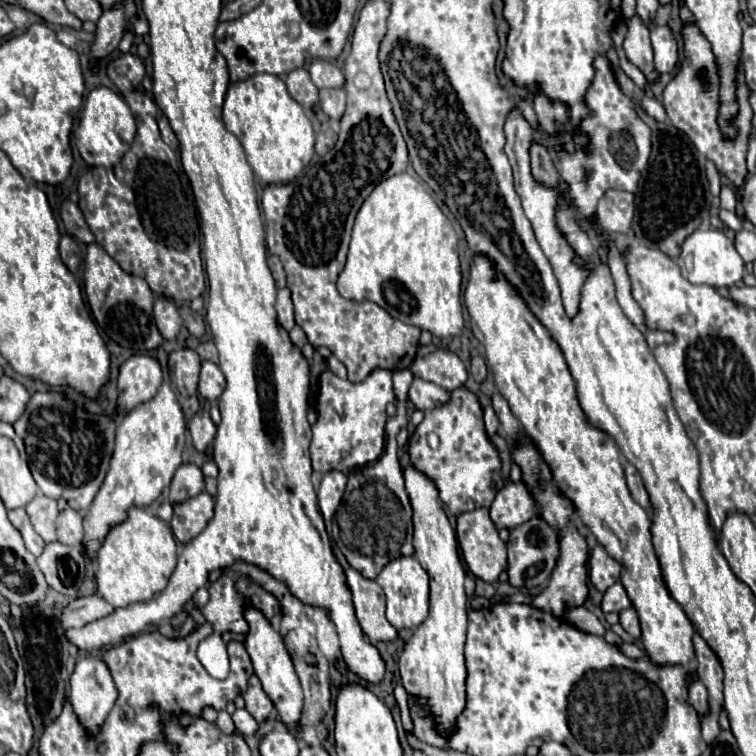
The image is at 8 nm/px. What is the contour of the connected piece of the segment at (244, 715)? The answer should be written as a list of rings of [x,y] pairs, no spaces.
[[[236,710],[236,712],[232,714],[232,720],[234,726],[236,726],[236,732],[240,732],[240,734],[244,734],[244,736],[252,736],[252,734],[256,734],[256,730],[258,730],[258,722],[256,722],[246,710]]]

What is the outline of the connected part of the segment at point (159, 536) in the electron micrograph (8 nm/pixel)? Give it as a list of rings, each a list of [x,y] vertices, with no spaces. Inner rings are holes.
[[[130,508],[128,518],[116,526],[110,528],[106,534],[102,546],[96,550],[96,586],[100,596],[110,602],[112,606],[128,606],[132,602],[150,600],[156,592],[164,590],[164,584],[168,584],[168,576],[176,568],[176,540],[166,522],[162,522],[158,516],[144,508]]]

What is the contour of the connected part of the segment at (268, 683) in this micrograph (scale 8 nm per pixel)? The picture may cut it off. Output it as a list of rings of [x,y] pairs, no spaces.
[[[246,606],[244,618],[248,622],[248,634],[246,634],[244,646],[254,664],[254,672],[260,678],[266,694],[274,702],[274,708],[278,710],[278,716],[282,718],[282,722],[288,726],[290,732],[296,732],[296,724],[298,724],[298,718],[302,712],[302,688],[300,688],[300,680],[296,676],[292,658],[288,656],[288,650],[284,646],[284,640],[282,640],[280,632],[274,630],[270,620],[258,608]]]

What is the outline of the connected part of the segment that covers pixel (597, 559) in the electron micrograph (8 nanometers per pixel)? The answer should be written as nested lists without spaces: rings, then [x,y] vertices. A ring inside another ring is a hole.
[[[600,544],[592,550],[588,568],[590,568],[590,580],[600,592],[606,592],[606,588],[616,584],[622,572],[622,566]]]

